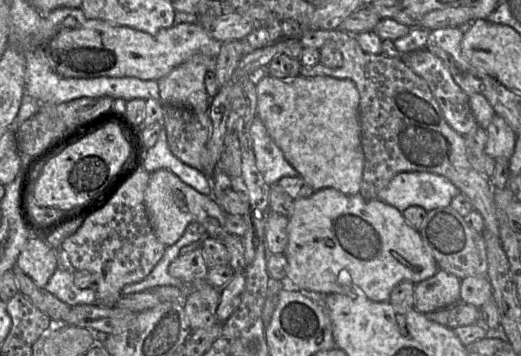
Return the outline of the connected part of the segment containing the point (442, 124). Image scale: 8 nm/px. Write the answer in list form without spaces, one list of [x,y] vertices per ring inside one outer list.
[[[340,28],[333,30],[307,29],[300,37],[304,47],[320,49],[326,42],[337,45],[343,56],[340,68],[330,68],[322,63],[314,66],[303,66],[300,75],[303,77],[330,76],[339,79],[350,79],[360,93],[360,121],[362,129],[362,149],[364,153],[364,170],[360,195],[366,199],[379,199],[380,192],[398,174],[404,172],[427,172],[449,179],[472,203],[474,210],[484,219],[485,227],[499,236],[499,223],[496,217],[494,187],[488,178],[476,171],[468,160],[466,139],[456,132],[446,121],[443,112],[425,79],[417,75],[401,58],[383,54],[365,52],[356,37]]]

